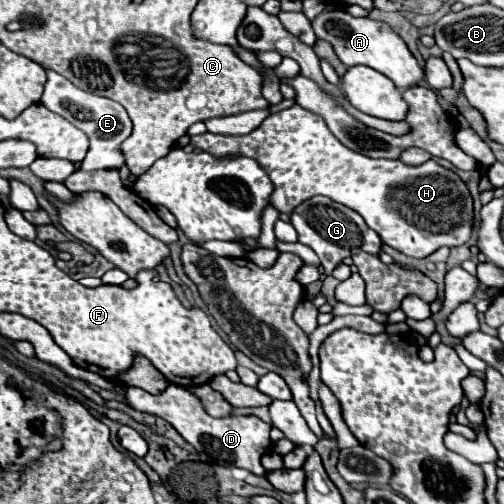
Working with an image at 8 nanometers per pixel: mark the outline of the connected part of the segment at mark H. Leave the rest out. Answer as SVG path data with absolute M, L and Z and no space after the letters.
M298 104L282 112L270 114L254 132L244 136L224 136L212 132L192 136L192 142L184 150L192 152L194 148L208 152L214 158L246 156L256 160L264 168L264 172L268 172L274 184L274 192L270 194L270 206L274 206L280 214L292 214L298 204L312 196L328 196L338 204L344 204L346 208L358 212L384 244L412 258L426 258L442 246L462 246L472 236L472 198L460 176L442 168L434 160L428 160L420 166L408 166L400 160L374 160L358 152L350 152L332 136L332 132L328 132L322 116L300 108Z

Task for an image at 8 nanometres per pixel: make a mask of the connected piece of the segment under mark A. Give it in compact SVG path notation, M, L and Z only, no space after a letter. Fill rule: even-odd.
M324 10L316 16L316 38L326 40L332 44L336 56L350 68L350 66L370 66L376 72L388 76L398 88L416 86L424 78L422 68L418 66L416 58L410 54L404 40L384 22L372 18L356 18L344 10Z

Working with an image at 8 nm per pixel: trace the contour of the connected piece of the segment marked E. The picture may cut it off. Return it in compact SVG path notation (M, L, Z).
M46 70L46 88L42 94L42 104L48 110L54 110L68 122L72 122L76 128L80 128L90 138L90 150L82 162L82 170L102 170L102 168L118 168L124 164L120 154L120 144L130 136L132 122L128 118L128 112L110 98L100 98L96 94L84 92L76 88L72 82L68 82L64 76L56 74L54 70Z

